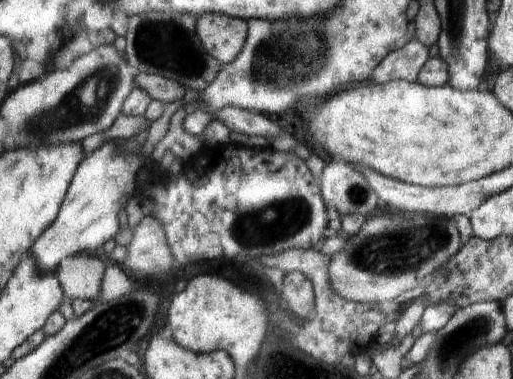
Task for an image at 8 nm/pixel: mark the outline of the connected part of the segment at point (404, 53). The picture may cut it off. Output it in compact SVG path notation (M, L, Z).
M411 39L409 43L391 51L391 54L382 60L373 75L375 83L383 84L394 80L417 82L421 67L429 59L429 52L429 48L421 41Z

